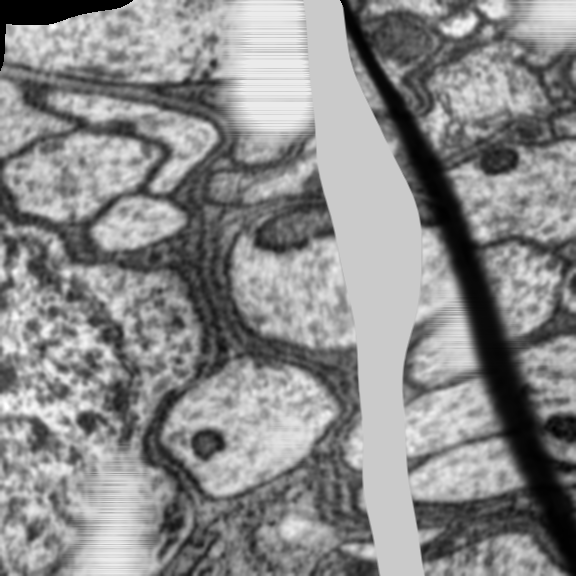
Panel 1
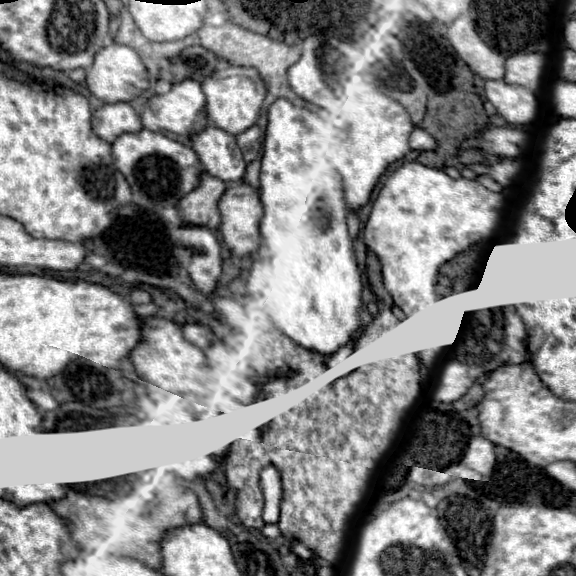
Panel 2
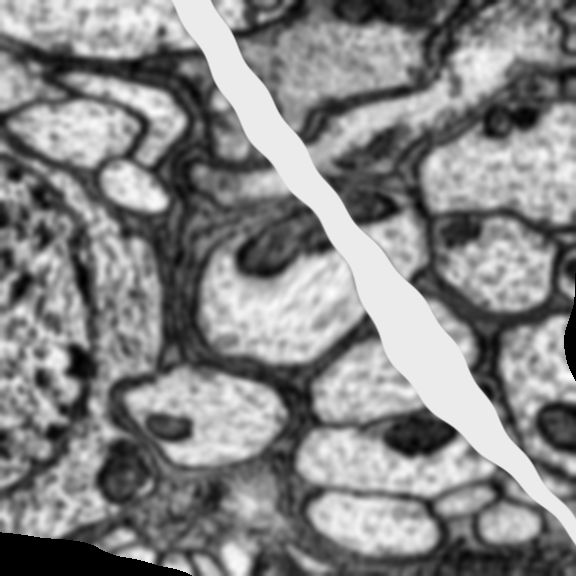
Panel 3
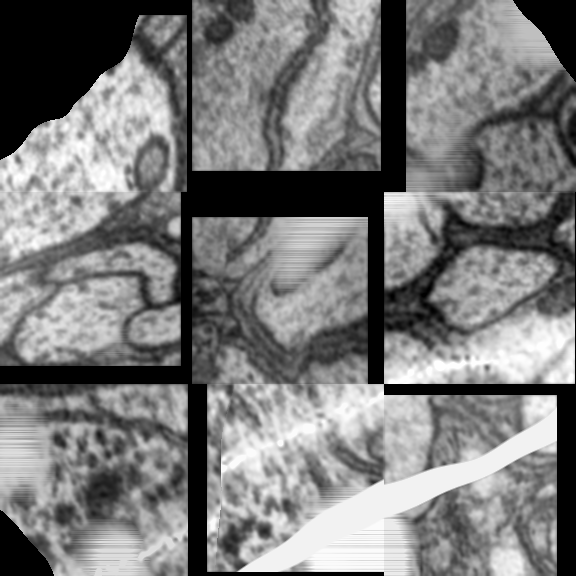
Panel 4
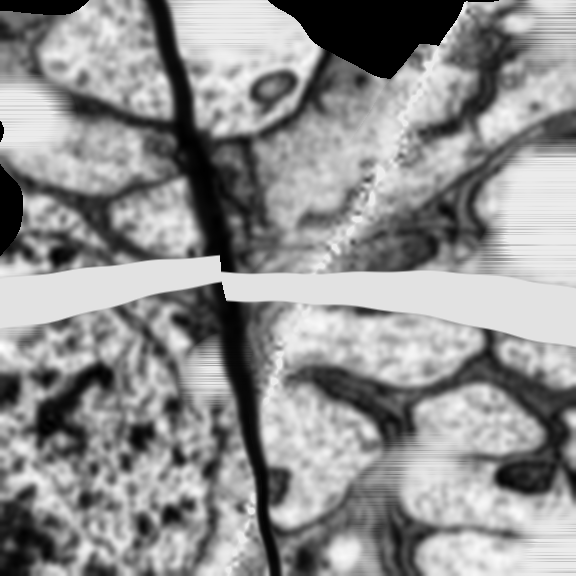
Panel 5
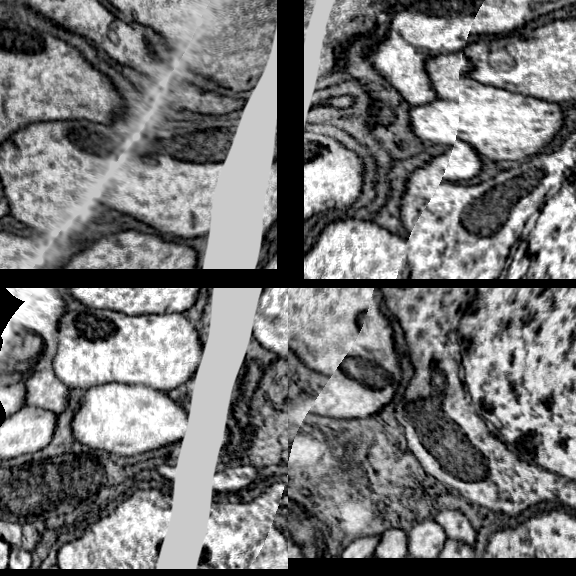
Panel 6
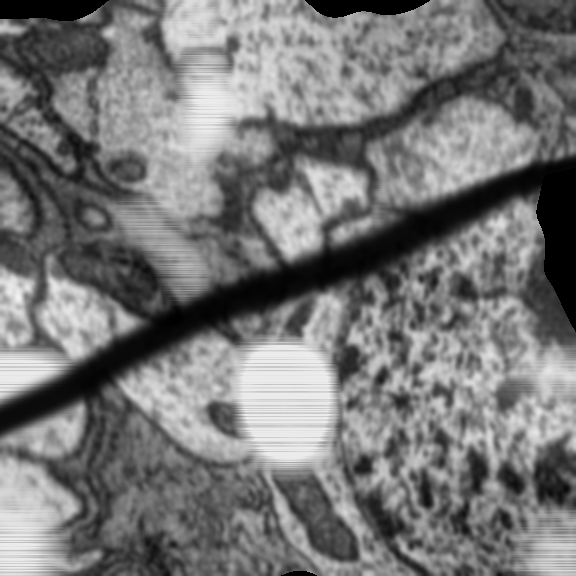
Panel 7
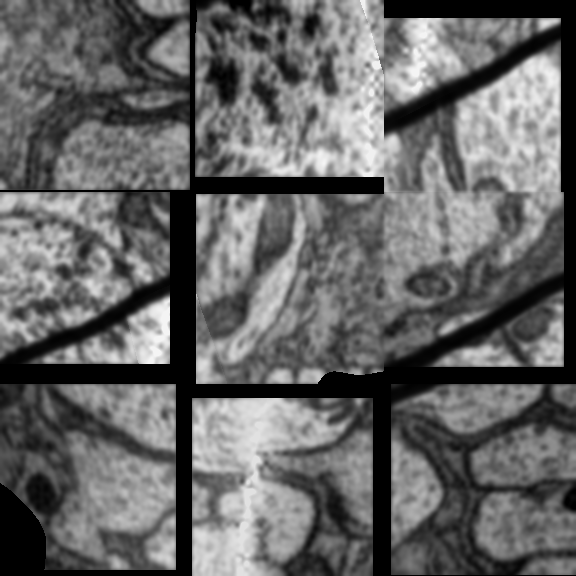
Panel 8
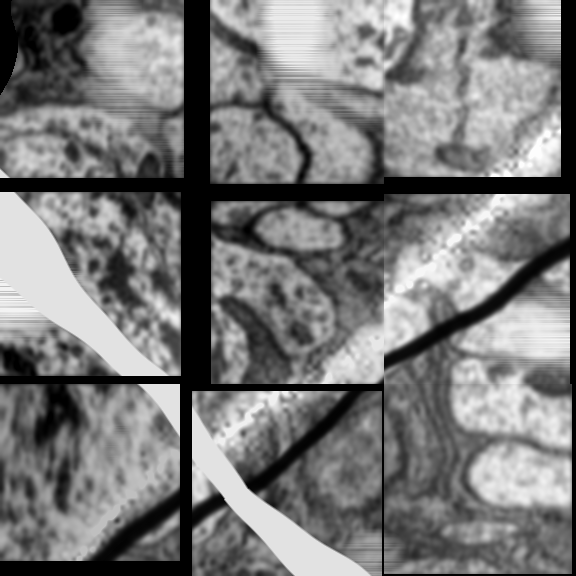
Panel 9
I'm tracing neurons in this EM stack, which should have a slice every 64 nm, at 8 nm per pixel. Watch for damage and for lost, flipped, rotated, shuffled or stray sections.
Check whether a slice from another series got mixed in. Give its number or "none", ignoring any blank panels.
2

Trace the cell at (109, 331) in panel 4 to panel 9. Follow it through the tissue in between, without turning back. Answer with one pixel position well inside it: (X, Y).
(234, 156)

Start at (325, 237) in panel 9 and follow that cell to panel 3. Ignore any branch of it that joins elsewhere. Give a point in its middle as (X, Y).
(125, 184)

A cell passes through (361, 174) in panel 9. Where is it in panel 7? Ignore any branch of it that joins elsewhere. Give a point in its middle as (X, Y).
(292, 224)

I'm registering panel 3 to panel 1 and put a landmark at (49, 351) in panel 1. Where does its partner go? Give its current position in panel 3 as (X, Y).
(30, 290)

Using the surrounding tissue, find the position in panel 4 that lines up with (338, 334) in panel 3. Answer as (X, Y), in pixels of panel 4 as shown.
(414, 261)

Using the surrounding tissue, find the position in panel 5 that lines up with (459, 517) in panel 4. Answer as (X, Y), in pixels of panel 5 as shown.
(301, 568)

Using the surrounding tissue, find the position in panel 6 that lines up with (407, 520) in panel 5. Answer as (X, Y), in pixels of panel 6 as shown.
(240, 399)

